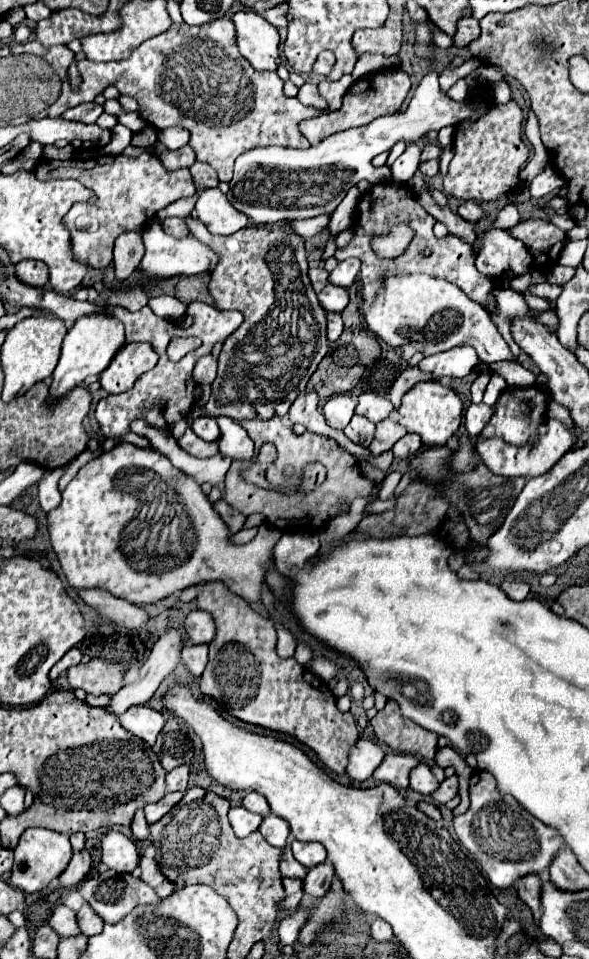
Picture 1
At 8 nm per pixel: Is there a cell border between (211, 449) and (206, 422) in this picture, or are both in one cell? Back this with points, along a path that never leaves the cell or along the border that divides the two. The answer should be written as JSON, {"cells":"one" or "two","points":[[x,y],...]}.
{"cells":"two","points":[[190,426],[194,430],[194,433],[196,433],[196,435],[200,437],[200,439],[209,442],[217,442]]}

